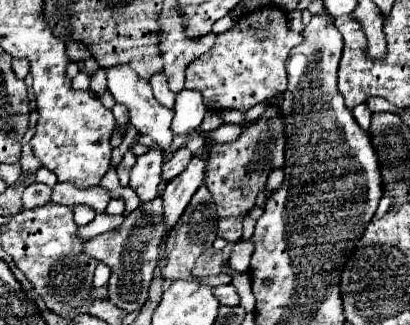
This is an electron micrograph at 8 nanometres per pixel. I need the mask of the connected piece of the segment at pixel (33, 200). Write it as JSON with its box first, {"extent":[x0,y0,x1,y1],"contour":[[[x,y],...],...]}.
{"extent":[22,183,52,209],"contour":[[[42,183],[28,185],[22,195],[24,209],[34,209],[34,207],[46,205],[50,201],[50,193],[52,193],[52,187],[48,187],[48,185],[42,185]]]}

